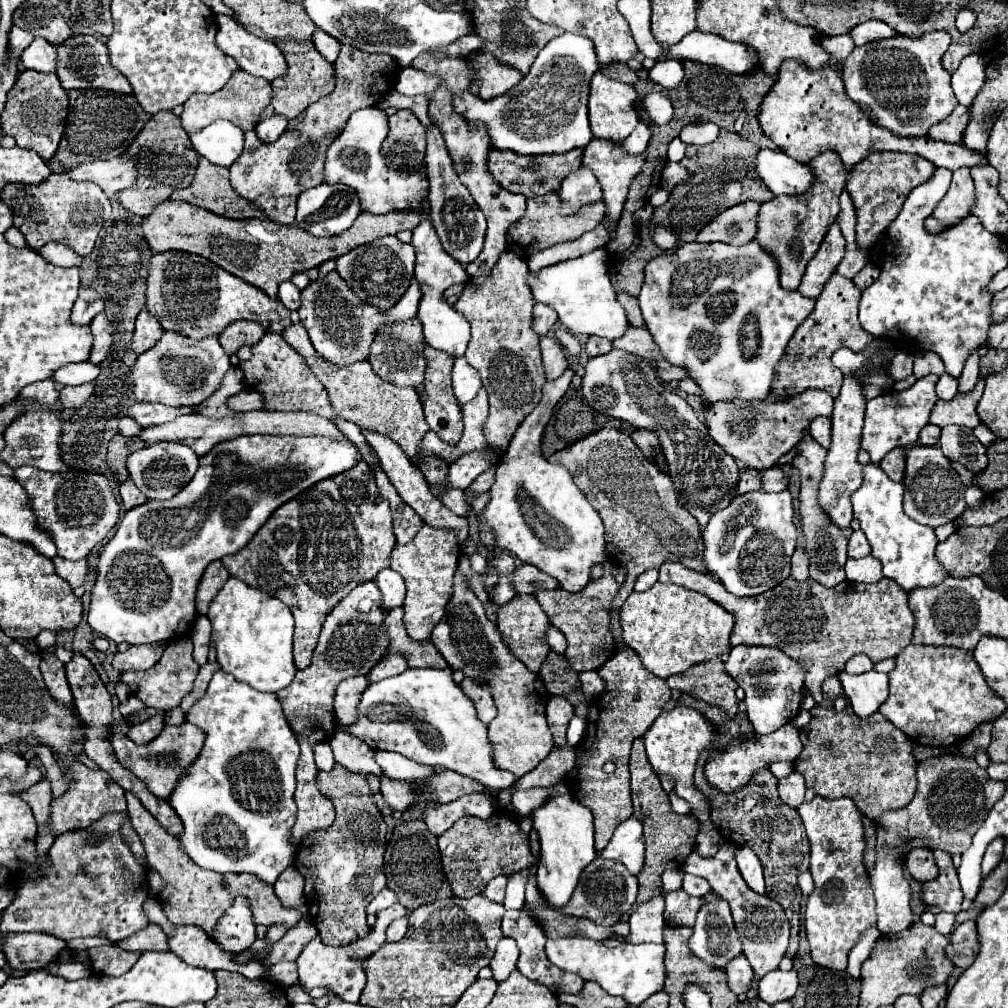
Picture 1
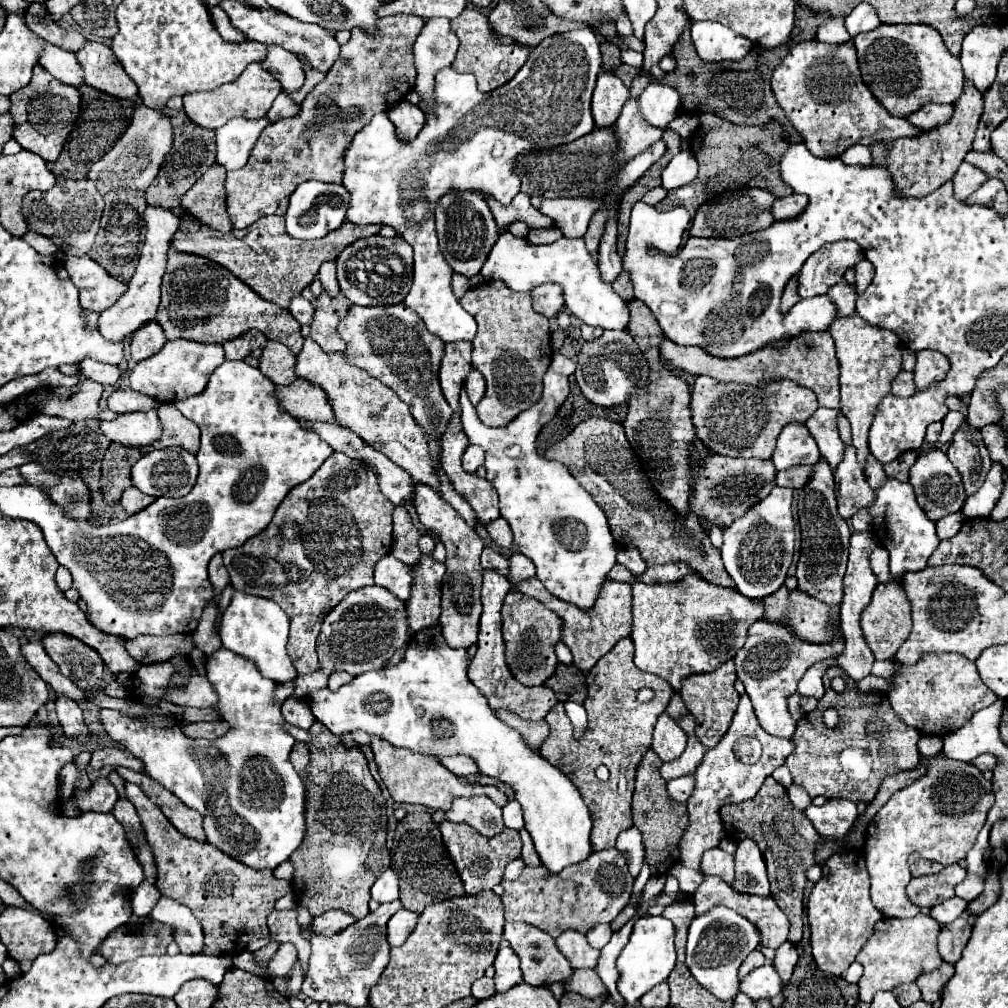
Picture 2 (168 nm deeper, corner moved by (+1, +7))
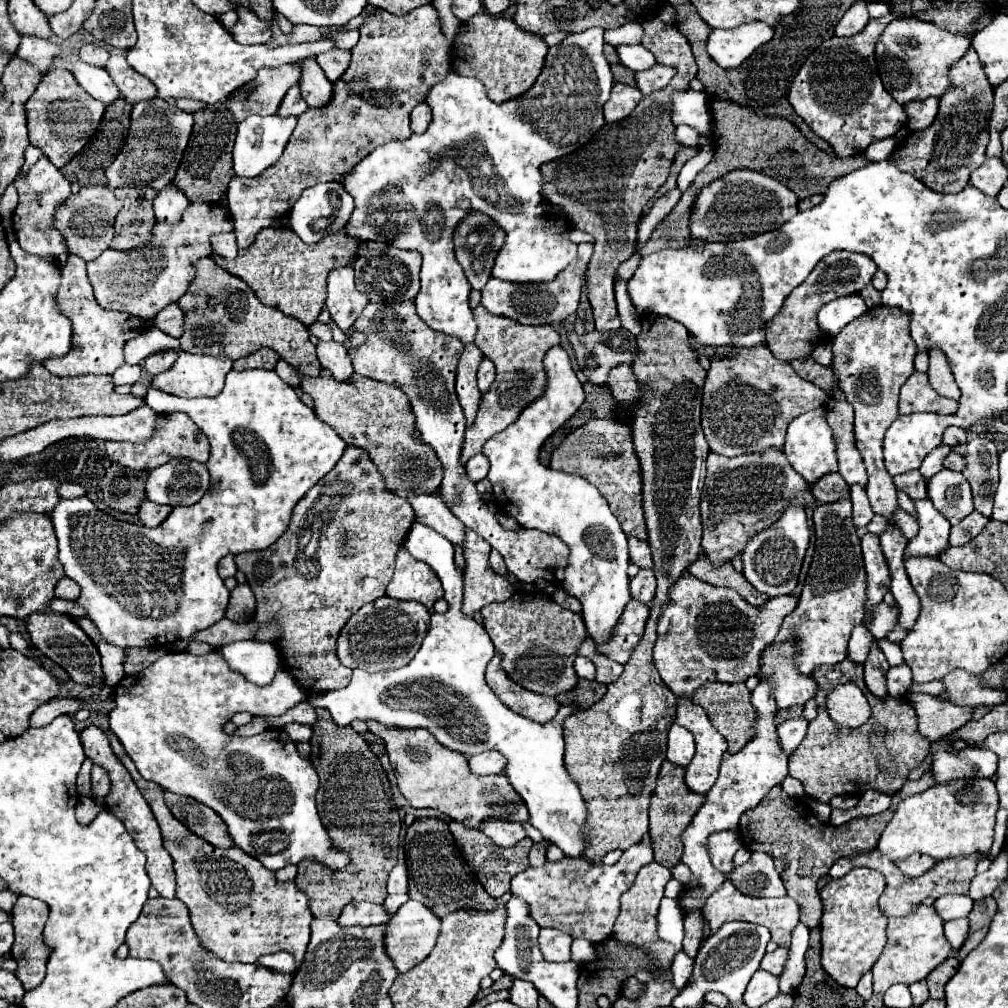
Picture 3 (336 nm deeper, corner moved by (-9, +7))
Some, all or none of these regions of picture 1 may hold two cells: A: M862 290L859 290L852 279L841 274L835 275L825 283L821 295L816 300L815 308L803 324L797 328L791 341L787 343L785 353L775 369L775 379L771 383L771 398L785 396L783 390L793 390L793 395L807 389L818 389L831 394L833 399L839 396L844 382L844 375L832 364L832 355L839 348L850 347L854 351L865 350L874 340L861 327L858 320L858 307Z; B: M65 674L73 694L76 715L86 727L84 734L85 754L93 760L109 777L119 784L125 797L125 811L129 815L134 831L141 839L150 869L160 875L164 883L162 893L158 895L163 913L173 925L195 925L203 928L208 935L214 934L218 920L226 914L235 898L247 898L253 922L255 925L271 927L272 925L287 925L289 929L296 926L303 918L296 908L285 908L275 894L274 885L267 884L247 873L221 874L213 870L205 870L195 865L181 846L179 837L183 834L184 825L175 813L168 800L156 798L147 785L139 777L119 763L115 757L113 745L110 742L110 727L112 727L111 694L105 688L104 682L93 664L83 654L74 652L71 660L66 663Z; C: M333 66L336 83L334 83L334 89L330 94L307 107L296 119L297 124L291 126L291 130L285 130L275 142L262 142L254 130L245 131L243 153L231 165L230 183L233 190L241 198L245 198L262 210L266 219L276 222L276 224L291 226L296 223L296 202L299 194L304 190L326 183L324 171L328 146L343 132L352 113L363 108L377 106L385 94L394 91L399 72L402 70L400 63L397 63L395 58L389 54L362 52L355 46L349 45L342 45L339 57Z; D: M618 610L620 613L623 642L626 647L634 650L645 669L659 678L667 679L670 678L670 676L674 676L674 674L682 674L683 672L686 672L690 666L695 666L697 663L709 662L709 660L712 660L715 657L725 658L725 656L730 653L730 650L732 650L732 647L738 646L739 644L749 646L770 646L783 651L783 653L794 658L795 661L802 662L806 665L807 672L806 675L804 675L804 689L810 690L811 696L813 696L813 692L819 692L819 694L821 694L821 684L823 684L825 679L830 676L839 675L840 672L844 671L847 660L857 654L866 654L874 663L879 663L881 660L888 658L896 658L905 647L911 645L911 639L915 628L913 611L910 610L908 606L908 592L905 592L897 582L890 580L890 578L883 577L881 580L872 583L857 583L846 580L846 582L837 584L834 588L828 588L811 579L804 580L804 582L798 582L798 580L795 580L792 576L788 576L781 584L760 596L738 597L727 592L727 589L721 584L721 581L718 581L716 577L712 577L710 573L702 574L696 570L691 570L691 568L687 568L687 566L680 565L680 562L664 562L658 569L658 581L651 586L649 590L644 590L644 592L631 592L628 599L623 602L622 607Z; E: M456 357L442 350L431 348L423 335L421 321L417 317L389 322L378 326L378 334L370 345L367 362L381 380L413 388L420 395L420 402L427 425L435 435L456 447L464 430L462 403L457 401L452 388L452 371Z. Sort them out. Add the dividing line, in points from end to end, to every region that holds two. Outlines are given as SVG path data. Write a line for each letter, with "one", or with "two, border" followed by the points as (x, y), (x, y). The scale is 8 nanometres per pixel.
A: one
B: two, border (125, 792), (130, 791), (170, 833), (178, 837)
C: one
D: two, border (658, 581), (676, 583), (703, 593), (727, 609), (735, 617), (729, 638), (732, 646)
E: two, border (427, 344), (423, 351), (423, 356), (426, 359), (426, 368), (420, 395)

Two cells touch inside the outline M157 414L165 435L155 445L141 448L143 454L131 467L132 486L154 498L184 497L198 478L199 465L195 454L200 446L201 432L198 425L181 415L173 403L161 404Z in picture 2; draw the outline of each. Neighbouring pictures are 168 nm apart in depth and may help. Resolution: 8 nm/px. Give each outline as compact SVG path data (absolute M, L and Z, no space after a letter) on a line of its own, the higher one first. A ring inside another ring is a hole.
M173 403L161 404L157 409L157 414L158 418L160 418L160 423L164 427L165 435L155 445L141 448L142 453L173 446L183 447L192 454L198 452L201 432L196 423L181 415Z
M165 447L143 453L131 467L132 486L151 497L180 498L194 487L198 478L199 465L196 455L183 447Z

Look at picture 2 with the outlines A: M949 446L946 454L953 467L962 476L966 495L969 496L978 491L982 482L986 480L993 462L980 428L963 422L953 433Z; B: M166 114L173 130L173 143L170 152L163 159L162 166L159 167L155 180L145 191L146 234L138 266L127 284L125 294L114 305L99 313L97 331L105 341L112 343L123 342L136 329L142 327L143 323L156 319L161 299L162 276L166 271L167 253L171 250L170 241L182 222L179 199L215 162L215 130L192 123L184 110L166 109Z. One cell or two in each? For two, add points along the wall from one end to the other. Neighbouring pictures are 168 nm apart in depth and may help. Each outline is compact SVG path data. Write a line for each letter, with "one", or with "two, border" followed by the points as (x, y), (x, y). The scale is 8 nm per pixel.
A: one
B: two, border (147, 206), (158, 206), (179, 213)

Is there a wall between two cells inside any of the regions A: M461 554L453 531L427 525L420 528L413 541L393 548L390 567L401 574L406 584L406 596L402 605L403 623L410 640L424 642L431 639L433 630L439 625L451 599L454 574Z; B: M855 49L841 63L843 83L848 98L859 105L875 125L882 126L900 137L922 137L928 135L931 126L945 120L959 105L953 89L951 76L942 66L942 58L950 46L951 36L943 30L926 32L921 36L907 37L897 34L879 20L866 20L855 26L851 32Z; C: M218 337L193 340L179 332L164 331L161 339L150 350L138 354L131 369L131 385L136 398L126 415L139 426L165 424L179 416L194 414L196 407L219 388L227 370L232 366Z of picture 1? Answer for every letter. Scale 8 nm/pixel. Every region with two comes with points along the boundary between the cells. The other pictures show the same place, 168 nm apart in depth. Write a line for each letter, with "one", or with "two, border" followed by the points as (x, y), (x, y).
A: one
B: two, border (896, 34), (890, 37), (872, 39), (856, 46)
C: two, border (136, 401), (166, 404), (195, 407)

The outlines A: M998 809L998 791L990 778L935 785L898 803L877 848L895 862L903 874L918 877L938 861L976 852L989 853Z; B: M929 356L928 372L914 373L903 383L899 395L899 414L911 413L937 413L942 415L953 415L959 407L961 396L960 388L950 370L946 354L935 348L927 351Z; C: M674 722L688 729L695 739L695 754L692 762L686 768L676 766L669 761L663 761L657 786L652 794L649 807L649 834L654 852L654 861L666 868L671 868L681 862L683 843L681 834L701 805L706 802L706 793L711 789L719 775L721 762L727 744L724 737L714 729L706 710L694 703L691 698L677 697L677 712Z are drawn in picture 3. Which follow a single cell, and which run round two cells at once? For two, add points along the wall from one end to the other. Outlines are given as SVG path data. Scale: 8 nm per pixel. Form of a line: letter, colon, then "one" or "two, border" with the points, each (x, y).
A: two, border (937, 861), (928, 854), (914, 852), (896, 863)
B: two, border (927, 372), (929, 384), (939, 394), (958, 400)
C: two, border (685, 768), (684, 784), (693, 791), (705, 796)

